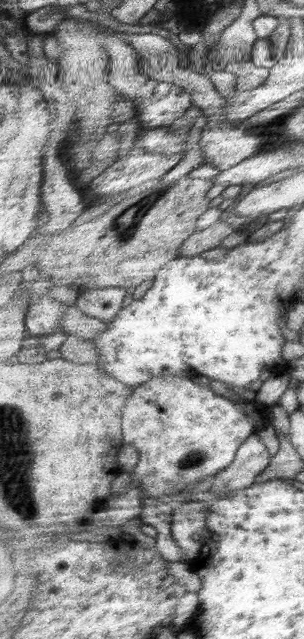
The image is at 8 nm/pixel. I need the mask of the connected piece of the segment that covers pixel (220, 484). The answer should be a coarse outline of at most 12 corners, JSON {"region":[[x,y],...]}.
{"region":[[261,437],[241,445],[235,461],[210,480],[211,492],[248,488],[269,467]]}

